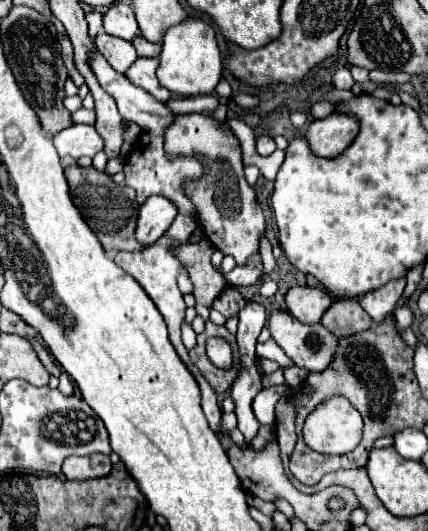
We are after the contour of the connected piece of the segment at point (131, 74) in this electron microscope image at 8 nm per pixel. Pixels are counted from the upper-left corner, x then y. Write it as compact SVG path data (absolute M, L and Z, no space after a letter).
M155 57L155 59L137 59L127 71L125 71L125 75L127 75L127 79L131 81L131 83L135 83L137 87L141 87L141 89L145 89L147 93L151 93L155 99L159 99L159 101L169 101L171 99L171 93L165 89L165 87L161 87L159 85L159 81L157 81L157 75L155 75L155 71L157 71L157 65L159 65L159 59Z

